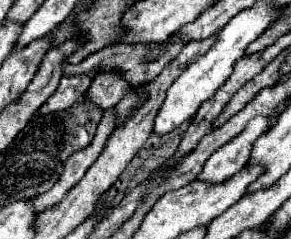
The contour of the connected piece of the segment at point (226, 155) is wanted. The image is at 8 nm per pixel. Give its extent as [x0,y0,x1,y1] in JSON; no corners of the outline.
[195,119,267,185]

